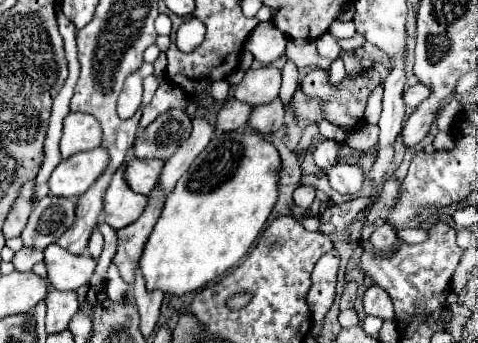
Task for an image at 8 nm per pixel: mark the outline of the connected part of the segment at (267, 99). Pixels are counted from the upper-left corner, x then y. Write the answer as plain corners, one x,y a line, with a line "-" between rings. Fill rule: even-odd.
259,67
249,69
245,79
235,89
235,99
241,103
249,103
251,107
267,105
277,99
281,87
281,71
275,67

